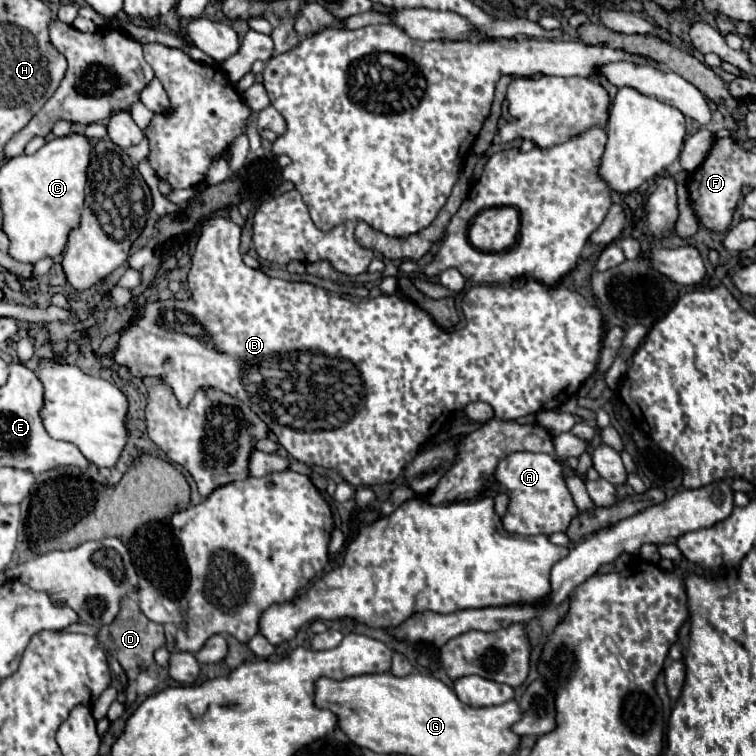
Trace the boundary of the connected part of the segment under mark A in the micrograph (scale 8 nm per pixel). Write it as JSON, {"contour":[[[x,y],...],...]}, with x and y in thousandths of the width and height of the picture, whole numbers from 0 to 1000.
{"contour":[[[681,598],[660,611],[655,632],[673,653],[673,675],[665,683],[665,696],[679,706],[731,706],[750,704],[763,683],[763,669],[747,643],[747,624],[742,614],[726,601]]]}

